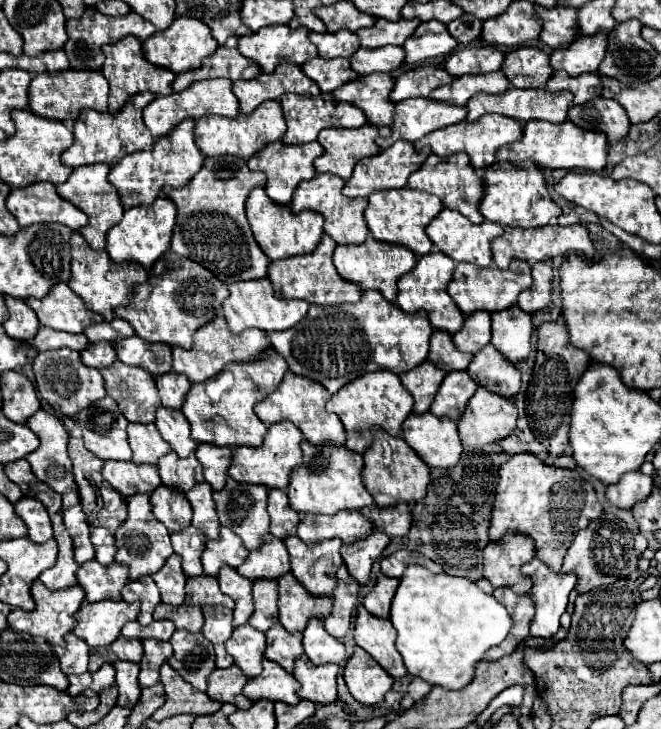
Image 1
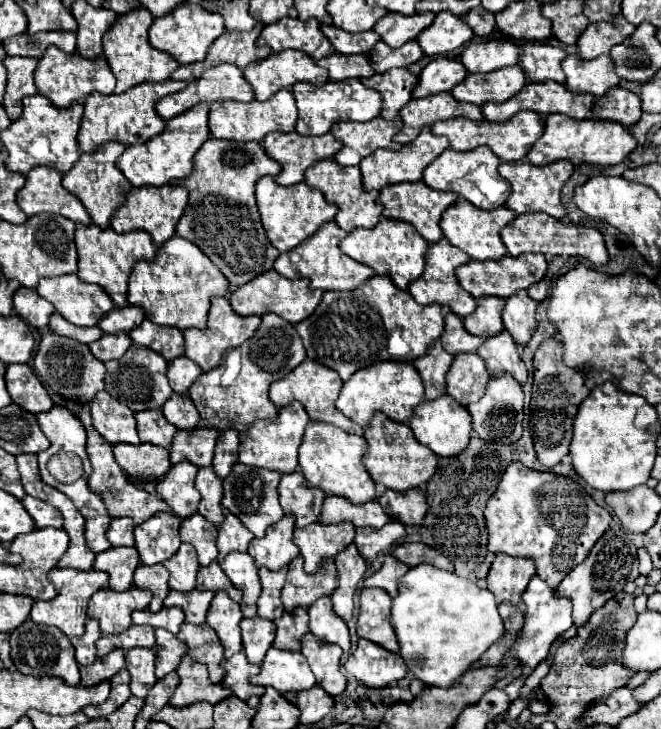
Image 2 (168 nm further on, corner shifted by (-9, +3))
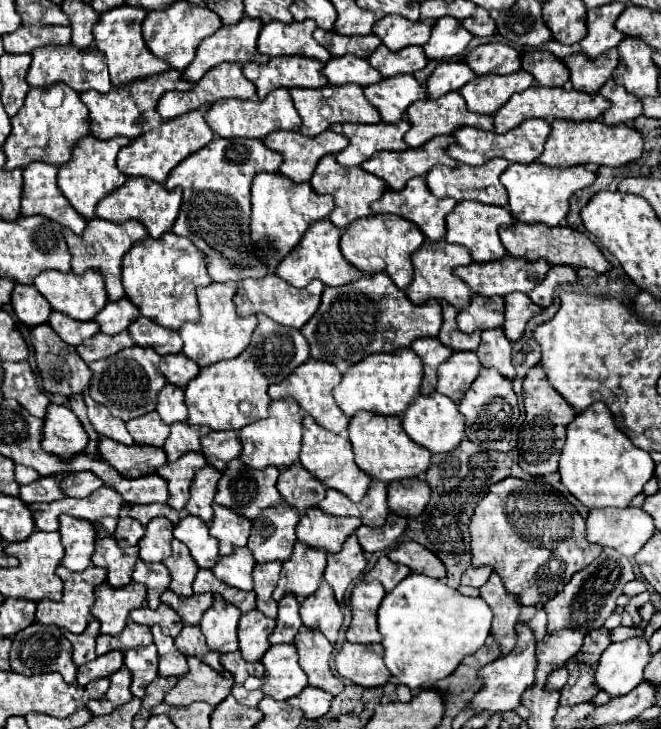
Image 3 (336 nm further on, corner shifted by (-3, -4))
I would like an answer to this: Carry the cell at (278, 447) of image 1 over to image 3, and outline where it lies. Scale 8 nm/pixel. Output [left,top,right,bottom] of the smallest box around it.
[239,399,301,469]

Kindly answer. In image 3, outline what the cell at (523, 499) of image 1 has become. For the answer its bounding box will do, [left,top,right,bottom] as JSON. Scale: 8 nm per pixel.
[469,477,603,605]

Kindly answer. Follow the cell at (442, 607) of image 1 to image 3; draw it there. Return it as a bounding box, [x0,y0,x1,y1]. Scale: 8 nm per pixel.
[377,573,493,689]

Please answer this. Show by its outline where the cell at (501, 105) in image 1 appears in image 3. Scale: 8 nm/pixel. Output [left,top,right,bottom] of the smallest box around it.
[495,85,609,133]

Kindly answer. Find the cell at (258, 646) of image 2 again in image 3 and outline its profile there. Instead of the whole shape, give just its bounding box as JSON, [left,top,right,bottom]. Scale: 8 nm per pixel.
[239,609,275,661]

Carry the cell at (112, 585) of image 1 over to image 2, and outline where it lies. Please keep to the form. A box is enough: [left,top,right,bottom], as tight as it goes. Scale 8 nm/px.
[95,548,139,592]

